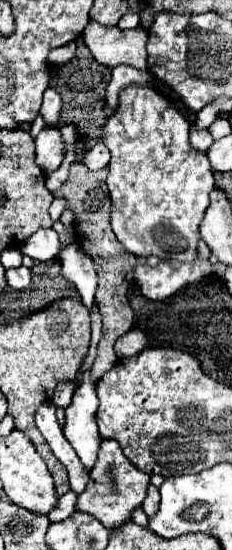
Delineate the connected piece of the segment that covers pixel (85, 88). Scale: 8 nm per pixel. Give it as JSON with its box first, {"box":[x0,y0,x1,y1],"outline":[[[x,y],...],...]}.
{"box":[51,39,111,145],"outline":[[[77,39],[77,53],[69,63],[53,65],[51,71],[51,87],[57,89],[57,93],[63,99],[61,109],[61,121],[65,125],[75,125],[79,133],[79,141],[85,145],[95,145],[101,141],[101,129],[97,129],[97,119],[105,119],[103,103],[105,103],[105,89],[111,81],[111,69],[99,65],[93,55],[87,51],[87,45],[83,39]]]}

